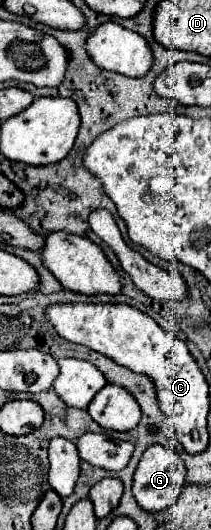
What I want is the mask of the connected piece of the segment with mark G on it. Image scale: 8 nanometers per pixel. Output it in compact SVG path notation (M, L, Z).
M150 445L144 451L144 455L134 471L134 499L148 513L170 509L176 503L176 499L184 487L184 477L186 477L186 467L178 453L174 453L172 449L162 447L162 445Z

